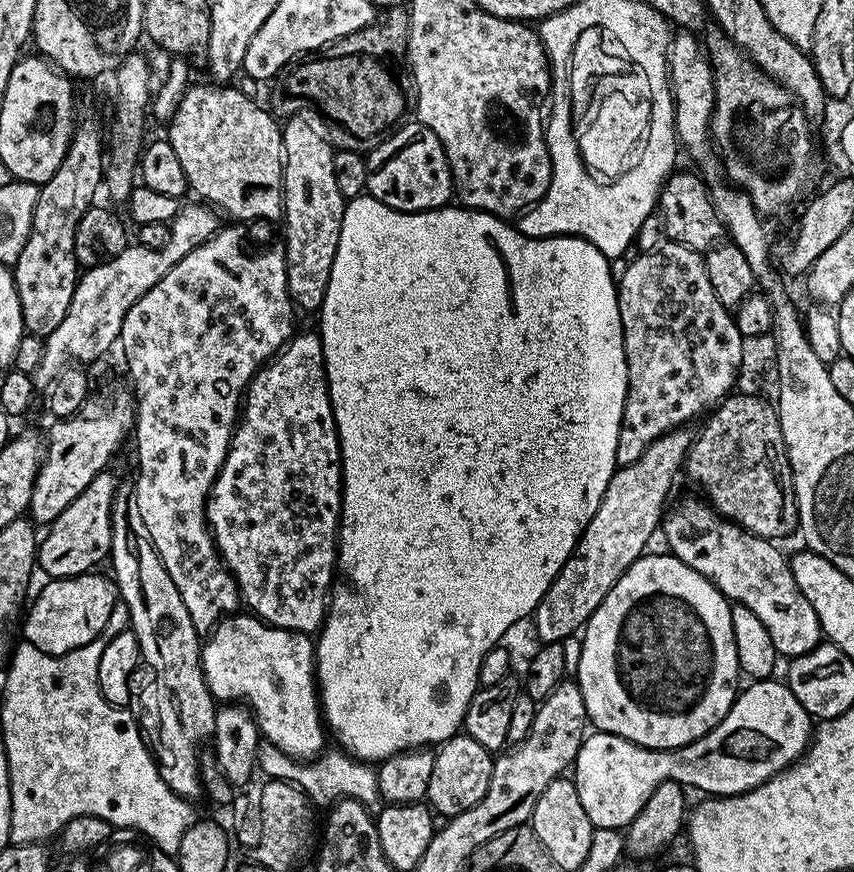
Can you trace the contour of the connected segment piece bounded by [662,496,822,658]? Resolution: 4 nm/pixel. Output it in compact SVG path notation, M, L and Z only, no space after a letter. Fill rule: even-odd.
M688 496L676 509L669 511L662 521L662 536L668 539L671 555L686 566L698 570L722 595L739 607L750 610L770 634L774 650L785 658L793 658L814 650L822 643L818 614L806 602L806 594L794 582L792 565L776 549L773 541L741 528L724 519L707 499Z

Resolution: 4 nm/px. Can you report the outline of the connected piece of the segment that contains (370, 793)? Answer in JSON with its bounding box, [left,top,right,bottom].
[256,740,384,813]

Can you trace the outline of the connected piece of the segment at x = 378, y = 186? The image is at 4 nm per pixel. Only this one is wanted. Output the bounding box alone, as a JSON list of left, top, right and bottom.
[367,122,454,212]

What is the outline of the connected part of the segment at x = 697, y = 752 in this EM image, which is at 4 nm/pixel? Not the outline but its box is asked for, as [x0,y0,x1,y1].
[574,679,814,829]

